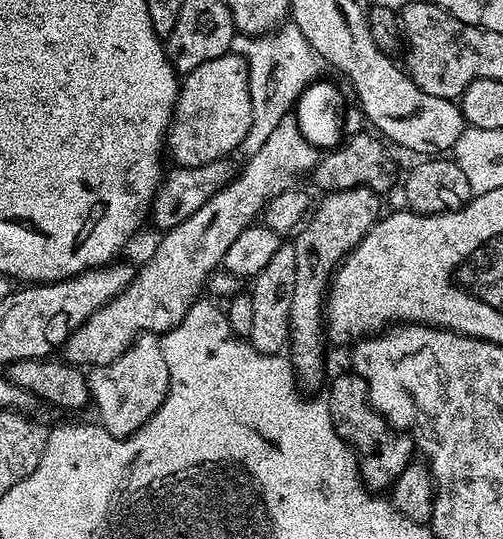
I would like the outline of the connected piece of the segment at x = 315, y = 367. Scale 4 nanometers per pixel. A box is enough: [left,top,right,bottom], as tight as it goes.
[287,185,382,389]

